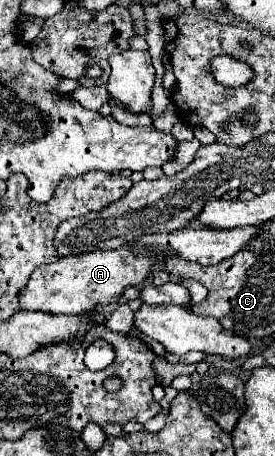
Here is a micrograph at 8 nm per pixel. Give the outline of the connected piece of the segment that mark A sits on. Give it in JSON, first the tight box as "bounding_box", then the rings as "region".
{"bounding_box":[19,250,155,314],"region":[[[97,250],[79,256],[65,256],[53,264],[35,268],[27,286],[19,292],[19,308],[47,314],[83,314],[101,304],[117,302],[125,286],[143,284],[155,266],[155,256],[129,256],[121,250]]]}

